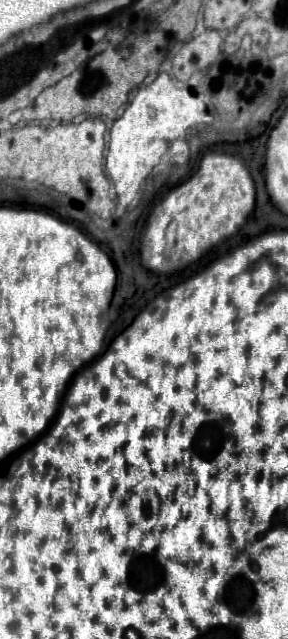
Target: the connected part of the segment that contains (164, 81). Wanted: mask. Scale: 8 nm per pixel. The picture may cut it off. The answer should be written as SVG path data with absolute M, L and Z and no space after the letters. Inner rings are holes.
M160 73L158 79L142 89L130 101L120 119L110 129L110 147L106 157L106 171L114 181L120 205L130 205L136 197L142 181L166 155L172 139L184 139L190 129L198 125L210 125L214 115L202 97L192 93L188 87L178 87L168 73Z

